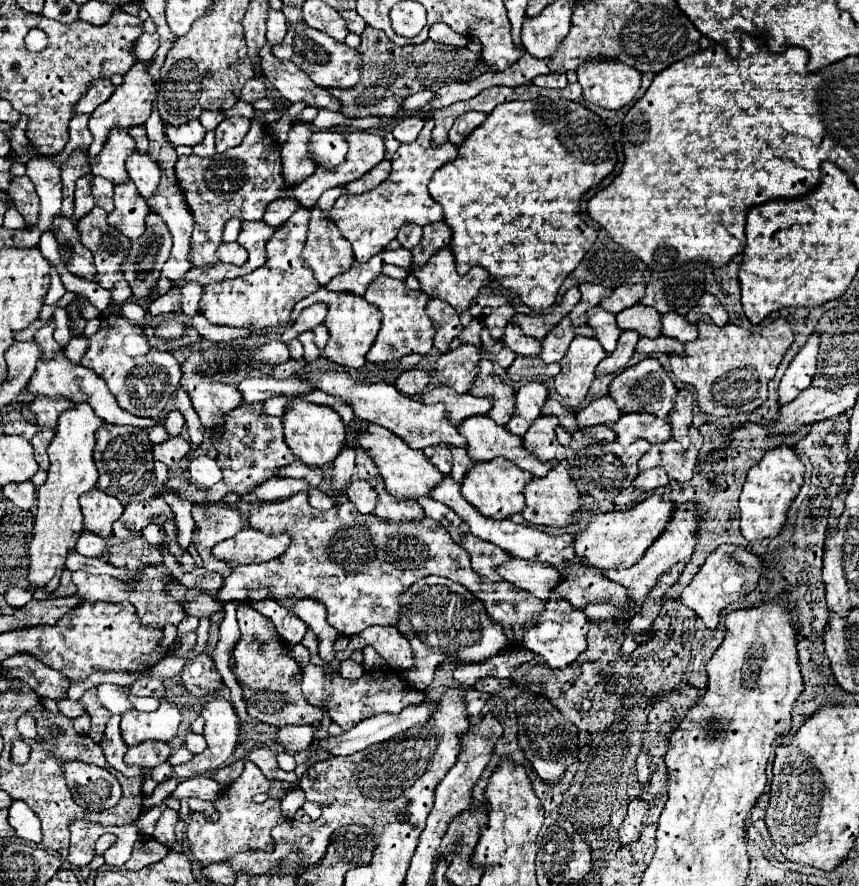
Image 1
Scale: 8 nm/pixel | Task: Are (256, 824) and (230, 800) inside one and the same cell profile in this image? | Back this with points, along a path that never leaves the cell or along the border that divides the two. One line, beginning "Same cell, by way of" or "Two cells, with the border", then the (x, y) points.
Same cell, by way of (244, 813)

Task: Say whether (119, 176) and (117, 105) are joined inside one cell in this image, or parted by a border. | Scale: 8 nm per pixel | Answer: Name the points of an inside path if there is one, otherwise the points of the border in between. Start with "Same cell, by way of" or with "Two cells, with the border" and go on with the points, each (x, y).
Two cells, with the border (91, 159), (97, 156), (97, 153), (100, 153), (108, 134), (114, 128), (128, 131)

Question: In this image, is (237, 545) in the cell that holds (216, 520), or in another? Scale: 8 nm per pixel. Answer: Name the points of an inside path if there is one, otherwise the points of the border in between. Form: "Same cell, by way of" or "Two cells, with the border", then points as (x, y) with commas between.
Two cells, with the border (231, 569), (225, 563), (221, 563), (221, 560), (213, 559), (212, 548), (216, 544), (236, 536), (243, 529)

